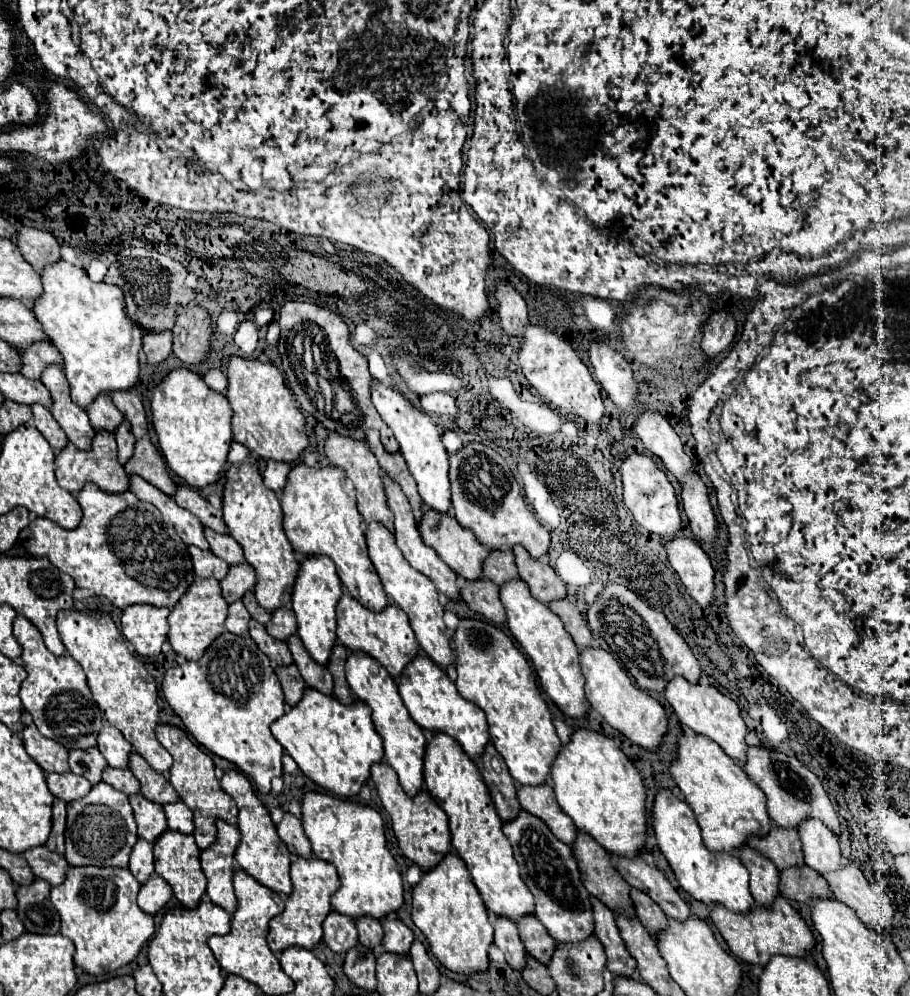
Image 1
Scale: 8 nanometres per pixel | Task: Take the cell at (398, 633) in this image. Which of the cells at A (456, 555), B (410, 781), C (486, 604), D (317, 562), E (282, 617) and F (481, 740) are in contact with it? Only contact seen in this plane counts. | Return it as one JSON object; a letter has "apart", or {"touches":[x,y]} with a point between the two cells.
{"A":"apart","B":{"touches":[377,661]},"C":"apart","D":{"touches":[336,616]},"E":"apart","F":{"touches":[407,665]}}

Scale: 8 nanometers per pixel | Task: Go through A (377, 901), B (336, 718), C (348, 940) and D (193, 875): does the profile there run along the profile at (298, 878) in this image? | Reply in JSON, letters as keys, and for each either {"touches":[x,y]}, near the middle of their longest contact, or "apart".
{"A":{"touches":[337,875]},"B":"apart","C":{"touches":[322,926]},"D":"apart"}

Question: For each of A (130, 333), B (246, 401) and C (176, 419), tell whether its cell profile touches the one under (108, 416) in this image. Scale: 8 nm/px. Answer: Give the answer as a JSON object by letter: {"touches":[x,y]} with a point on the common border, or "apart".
{"A":{"touches":[95,399]},"B":"apart","C":"apart"}

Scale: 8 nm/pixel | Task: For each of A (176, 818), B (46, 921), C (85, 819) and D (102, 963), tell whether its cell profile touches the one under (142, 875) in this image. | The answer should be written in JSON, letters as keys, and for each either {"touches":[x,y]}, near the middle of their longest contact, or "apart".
{"A":"apart","B":"apart","C":{"touches":[131,852]},"D":{"touches":[134,875]}}

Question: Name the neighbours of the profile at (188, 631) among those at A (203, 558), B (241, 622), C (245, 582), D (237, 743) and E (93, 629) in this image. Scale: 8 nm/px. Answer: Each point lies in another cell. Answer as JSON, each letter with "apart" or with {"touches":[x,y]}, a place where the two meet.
{"A":{"touches":[207,578]},"B":{"touches":[226,617]},"C":{"touches":[221,594]},"D":{"touches":[205,650]},"E":"apart"}

